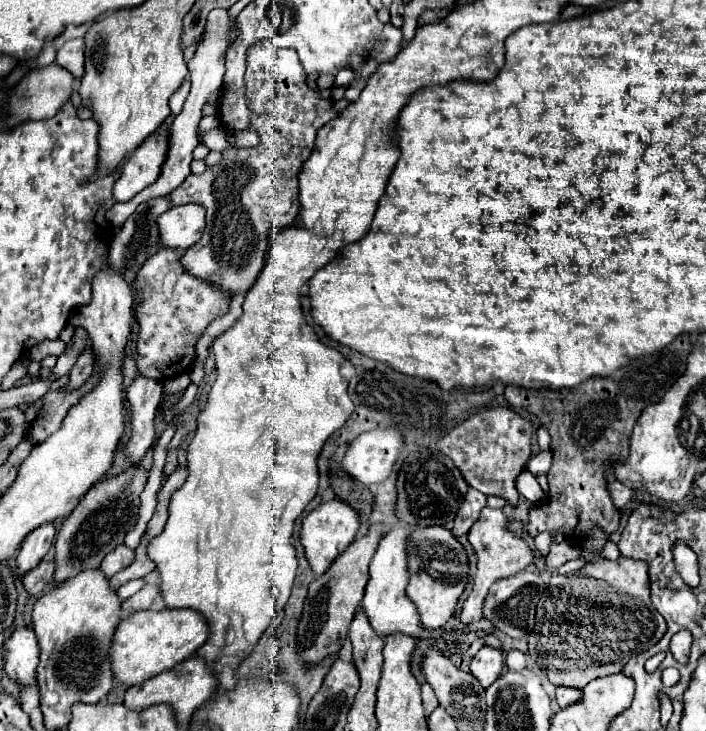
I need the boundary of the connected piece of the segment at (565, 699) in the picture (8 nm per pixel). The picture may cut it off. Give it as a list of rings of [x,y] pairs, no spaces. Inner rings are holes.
[[[558,686],[556,688],[556,702],[560,704],[560,708],[564,708],[566,704],[574,704],[574,700],[578,700],[580,690],[576,688],[566,688],[566,686]]]

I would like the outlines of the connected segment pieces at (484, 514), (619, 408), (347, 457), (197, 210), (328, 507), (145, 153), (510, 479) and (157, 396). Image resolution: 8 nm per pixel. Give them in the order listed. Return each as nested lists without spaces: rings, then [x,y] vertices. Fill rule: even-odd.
[[[482,508],[478,522],[474,522],[474,526],[468,532],[468,542],[472,544],[474,552],[476,552],[476,572],[472,576],[472,590],[462,606],[460,612],[460,622],[468,624],[472,620],[480,620],[482,618],[482,600],[486,598],[486,592],[490,588],[492,582],[500,580],[500,578],[510,578],[512,574],[524,570],[528,564],[534,562],[534,552],[530,552],[528,544],[520,538],[516,538],[512,532],[506,530],[506,516],[502,514],[502,510],[492,510],[492,508]]]
[[[682,334],[660,352],[634,358],[620,370],[608,376],[592,376],[576,388],[506,388],[504,398],[508,404],[526,408],[544,428],[548,428],[552,436],[550,450],[554,454],[554,464],[546,474],[550,490],[542,506],[530,508],[526,526],[530,536],[538,536],[544,530],[558,530],[570,542],[578,544],[590,538],[592,528],[600,528],[606,540],[618,530],[620,512],[614,508],[606,490],[606,474],[612,472],[614,466],[606,468],[604,460],[612,454],[620,454],[620,460],[628,456],[630,434],[642,408],[658,402],[674,380],[686,370],[686,356],[690,350],[690,336]]]
[[[394,428],[364,432],[348,444],[340,468],[356,482],[370,486],[386,480],[402,450],[404,440]]]
[[[198,204],[172,206],[158,216],[160,242],[172,250],[188,250],[198,242],[204,228],[206,210]]]
[[[340,500],[324,502],[304,518],[300,530],[300,544],[304,546],[304,556],[316,576],[322,576],[332,566],[332,562],[352,544],[358,528],[360,520],[356,510]]]
[[[168,130],[152,134],[142,146],[138,146],[130,158],[122,164],[122,172],[114,182],[112,194],[116,202],[132,200],[140,190],[154,184],[168,158],[170,134]]]
[[[508,406],[486,408],[468,420],[456,424],[442,440],[438,440],[438,450],[448,456],[460,470],[462,478],[470,488],[486,494],[498,496],[508,504],[518,504],[518,490],[514,486],[516,476],[526,468],[532,448],[532,424]]]
[[[138,376],[128,388],[130,436],[124,444],[124,456],[130,466],[138,466],[156,440],[154,416],[162,400],[162,382]]]

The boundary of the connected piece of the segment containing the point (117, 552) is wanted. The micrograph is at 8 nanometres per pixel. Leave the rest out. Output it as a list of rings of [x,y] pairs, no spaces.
[[[124,544],[114,548],[112,552],[108,552],[100,564],[100,570],[106,574],[106,578],[114,576],[116,572],[120,572],[122,568],[126,568],[130,562],[134,560],[134,554],[132,550],[128,550]]]

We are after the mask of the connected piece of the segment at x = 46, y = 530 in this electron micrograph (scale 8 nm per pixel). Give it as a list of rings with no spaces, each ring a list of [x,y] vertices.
[[[46,524],[42,528],[36,528],[34,532],[30,532],[26,536],[26,540],[22,542],[22,548],[16,556],[16,572],[18,576],[30,572],[34,566],[38,566],[42,562],[42,558],[48,554],[52,542],[54,542],[54,524]]]

